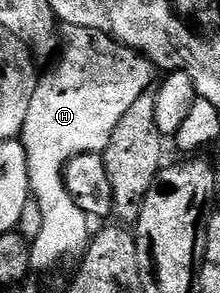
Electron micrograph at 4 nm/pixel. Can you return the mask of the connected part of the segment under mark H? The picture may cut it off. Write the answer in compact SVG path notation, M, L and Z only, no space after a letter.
M78 25L68 26L63 33L63 48L60 50L61 62L38 80L31 107L27 111L27 123L19 138L25 146L27 167L29 168L29 187L35 198L35 209L41 212L41 234L31 241L33 263L39 270L53 269L68 257L80 258L89 247L91 240L91 218L77 206L75 199L65 186L65 167L71 159L84 153L104 154L112 141L112 135L129 111L131 105L150 90L153 66L143 55L124 47L115 39L103 33L94 33Z

